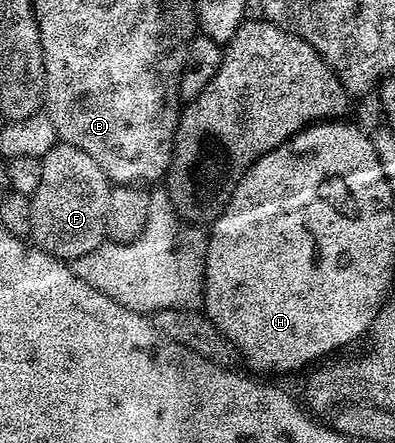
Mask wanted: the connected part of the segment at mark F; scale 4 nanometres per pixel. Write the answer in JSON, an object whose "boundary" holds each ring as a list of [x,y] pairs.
{"boundary":[[[58,143],[43,160],[43,182],[31,198],[32,243],[56,260],[66,262],[95,254],[107,240],[107,202],[111,202],[113,187],[91,154]]]}

